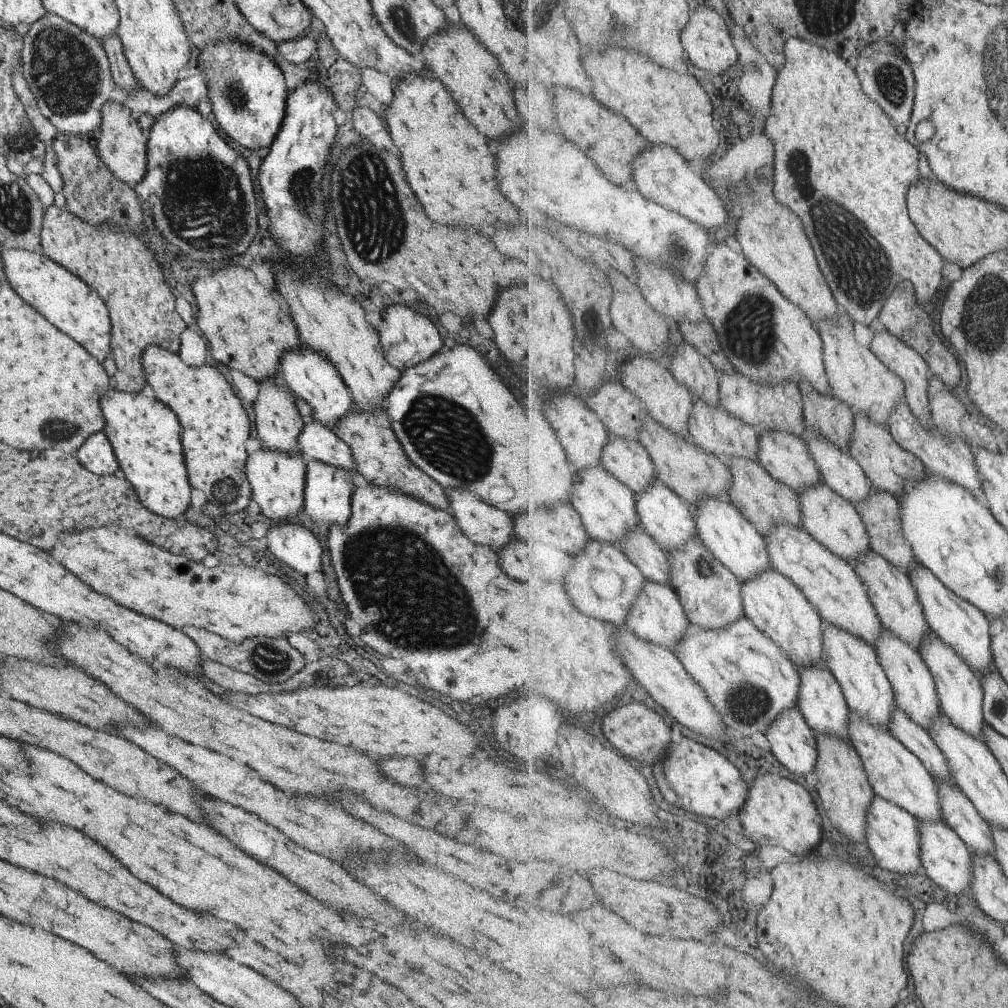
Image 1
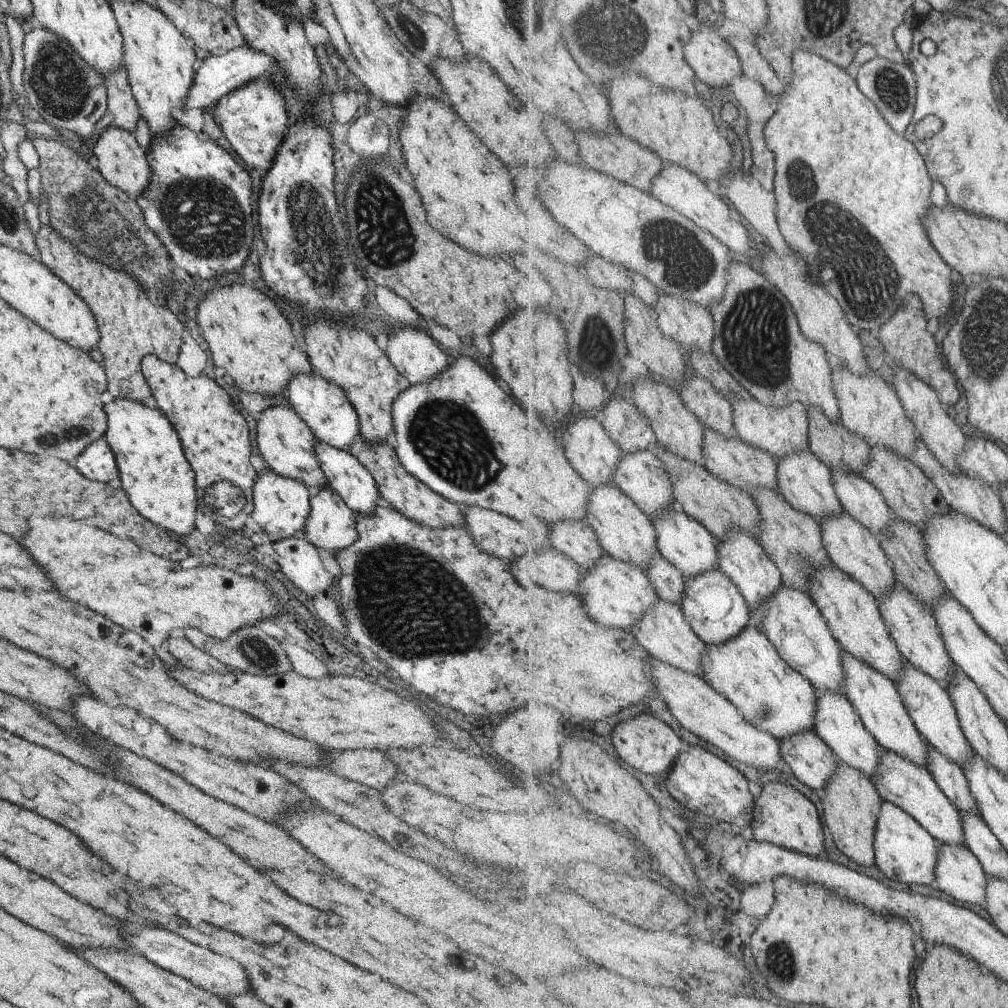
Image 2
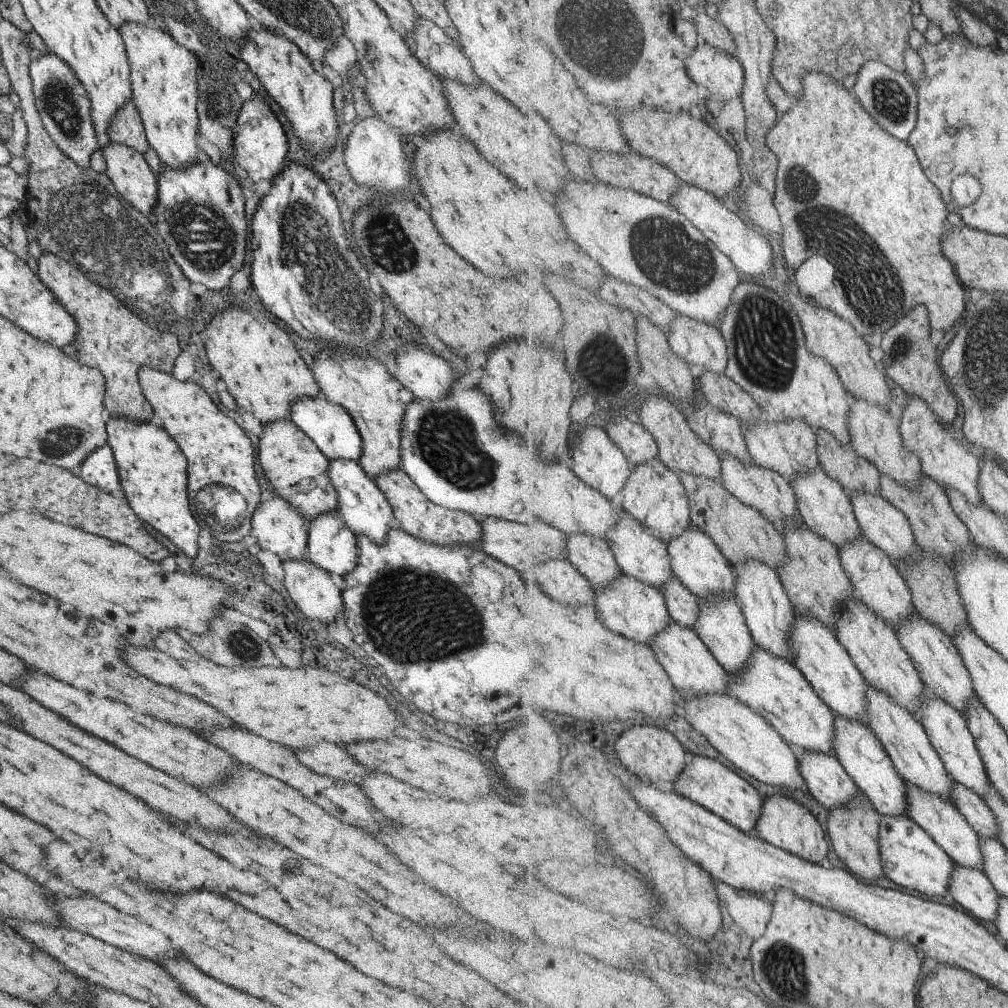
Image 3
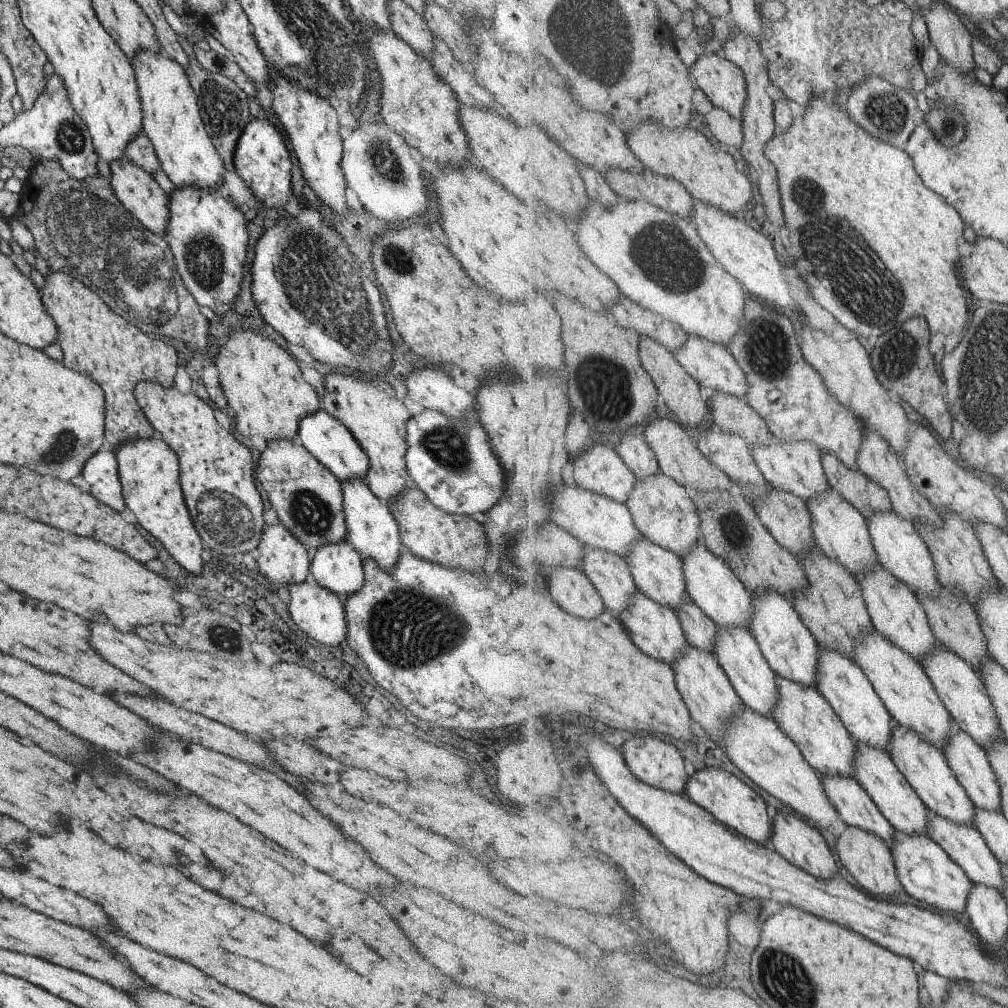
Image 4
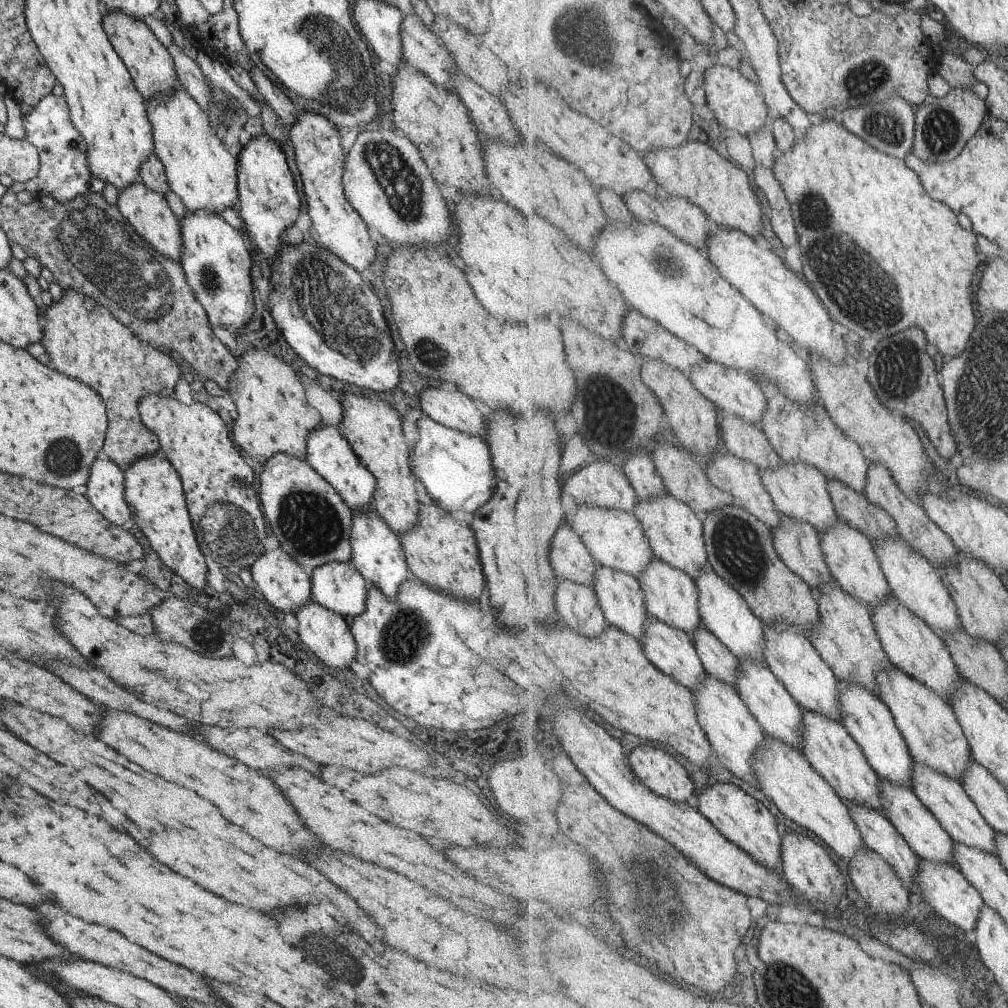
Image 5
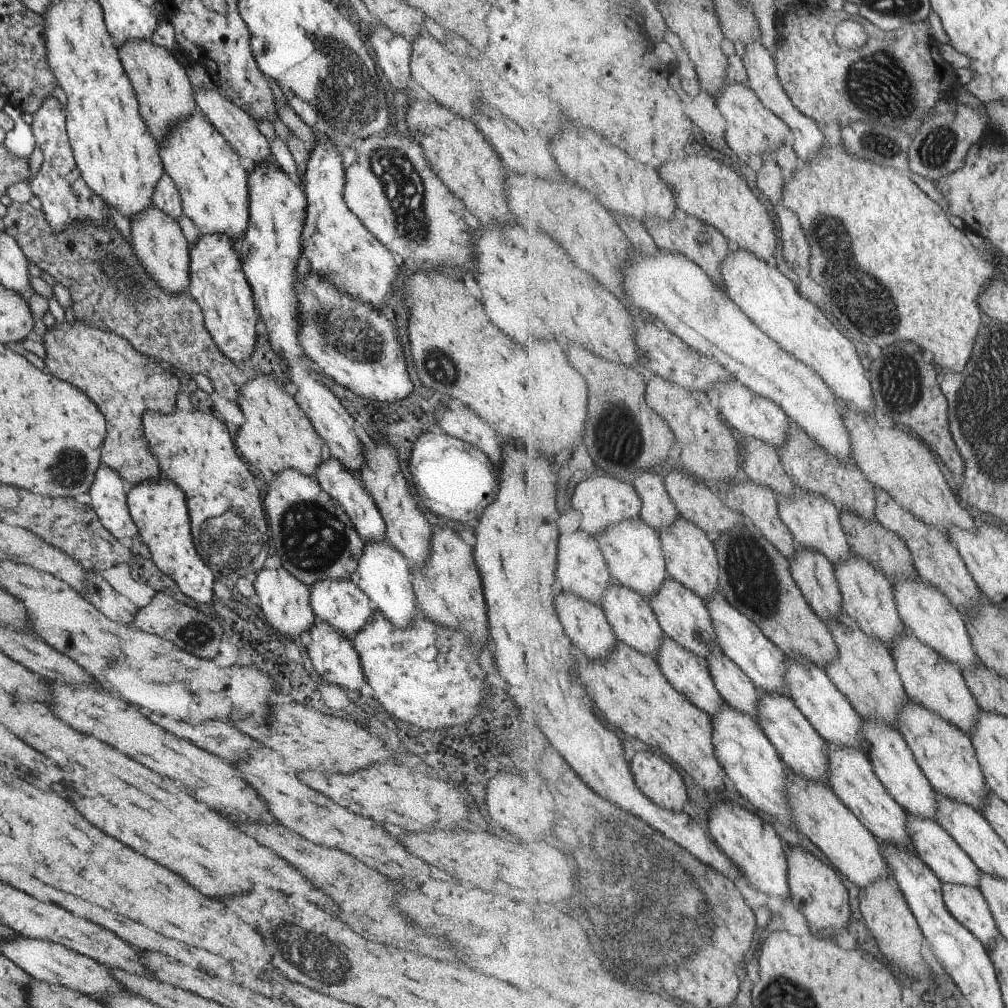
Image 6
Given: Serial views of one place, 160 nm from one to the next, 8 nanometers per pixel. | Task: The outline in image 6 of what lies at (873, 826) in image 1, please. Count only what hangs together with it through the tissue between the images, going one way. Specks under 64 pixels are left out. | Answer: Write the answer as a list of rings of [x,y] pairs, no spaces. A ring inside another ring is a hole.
[[[942,883],[944,901],[950,913],[988,948],[1000,934],[988,900],[979,887]]]

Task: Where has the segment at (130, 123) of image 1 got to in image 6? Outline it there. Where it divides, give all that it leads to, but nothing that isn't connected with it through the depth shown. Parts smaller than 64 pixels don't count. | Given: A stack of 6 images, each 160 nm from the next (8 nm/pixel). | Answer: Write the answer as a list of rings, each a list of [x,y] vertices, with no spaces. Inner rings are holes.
[[[150,204],[129,219],[129,241],[144,269],[168,293],[187,292],[189,286],[188,242],[183,237],[175,219]]]

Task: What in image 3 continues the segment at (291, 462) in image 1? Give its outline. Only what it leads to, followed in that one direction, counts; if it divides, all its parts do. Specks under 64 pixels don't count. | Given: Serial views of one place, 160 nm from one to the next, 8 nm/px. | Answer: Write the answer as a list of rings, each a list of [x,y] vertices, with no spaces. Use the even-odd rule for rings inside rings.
[[[273,492],[271,498],[258,502],[252,516],[252,535],[256,538],[256,543],[260,549],[271,550],[283,562],[287,559],[301,559],[305,557],[308,540],[308,533],[304,526],[305,519],[284,498]]]

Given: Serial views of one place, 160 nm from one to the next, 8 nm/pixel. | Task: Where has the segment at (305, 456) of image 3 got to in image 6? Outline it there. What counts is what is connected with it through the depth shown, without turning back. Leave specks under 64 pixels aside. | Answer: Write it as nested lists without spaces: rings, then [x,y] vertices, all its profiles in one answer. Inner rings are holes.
[[[286,468],[273,474],[262,485],[262,507],[267,514],[268,532],[273,548],[279,556],[280,566],[292,577],[309,588],[315,581],[354,578],[357,561],[362,555],[363,542],[355,532],[345,511],[326,492],[321,490],[315,478],[301,474],[298,470]]]

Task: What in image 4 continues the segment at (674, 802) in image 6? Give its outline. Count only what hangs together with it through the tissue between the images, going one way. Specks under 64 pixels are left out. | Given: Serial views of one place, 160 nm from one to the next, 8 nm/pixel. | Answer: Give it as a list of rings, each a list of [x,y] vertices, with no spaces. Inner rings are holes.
[[[634,735],[634,738],[624,742],[621,751],[629,768],[638,779],[672,793],[684,793],[690,776],[687,776],[687,770],[685,770],[685,758],[674,743],[665,742],[657,736],[641,738]]]

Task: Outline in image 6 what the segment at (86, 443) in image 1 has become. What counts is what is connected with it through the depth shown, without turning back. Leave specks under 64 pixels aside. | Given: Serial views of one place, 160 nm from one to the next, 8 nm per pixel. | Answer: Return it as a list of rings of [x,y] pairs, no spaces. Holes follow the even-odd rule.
[[[99,465],[88,488],[89,504],[99,522],[117,539],[131,538],[138,528],[128,513],[126,494],[120,476],[108,466]]]

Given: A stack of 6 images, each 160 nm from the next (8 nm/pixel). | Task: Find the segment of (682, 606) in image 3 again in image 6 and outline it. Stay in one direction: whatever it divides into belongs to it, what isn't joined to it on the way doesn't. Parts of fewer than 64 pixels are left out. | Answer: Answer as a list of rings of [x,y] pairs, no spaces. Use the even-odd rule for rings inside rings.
[[[723,650],[707,658],[713,682],[725,703],[756,718],[760,691],[756,684]]]

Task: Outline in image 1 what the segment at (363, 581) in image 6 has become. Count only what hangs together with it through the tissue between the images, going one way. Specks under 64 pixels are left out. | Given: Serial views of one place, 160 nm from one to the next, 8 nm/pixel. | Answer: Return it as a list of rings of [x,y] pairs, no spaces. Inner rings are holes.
[[[313,419],[311,422],[303,423],[296,439],[298,452],[306,460],[315,459],[355,472],[349,447],[319,421]]]

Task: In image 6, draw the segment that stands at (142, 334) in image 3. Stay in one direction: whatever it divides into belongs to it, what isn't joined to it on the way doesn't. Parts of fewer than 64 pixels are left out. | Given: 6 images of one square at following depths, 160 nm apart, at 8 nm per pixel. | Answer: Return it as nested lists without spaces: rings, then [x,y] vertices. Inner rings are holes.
[[[75,319],[71,325],[67,321],[55,323],[47,328],[40,340],[44,348],[44,365],[48,373],[55,378],[63,379],[79,389],[95,403],[105,419],[106,437],[101,445],[100,464],[114,470],[123,480],[134,486],[143,481],[158,479],[161,472],[156,458],[151,454],[148,442],[144,437],[141,415],[144,410],[151,409],[169,414],[175,409],[178,381],[174,375],[159,367],[159,362],[137,352],[130,342],[115,333],[101,327],[94,327],[85,321]]]

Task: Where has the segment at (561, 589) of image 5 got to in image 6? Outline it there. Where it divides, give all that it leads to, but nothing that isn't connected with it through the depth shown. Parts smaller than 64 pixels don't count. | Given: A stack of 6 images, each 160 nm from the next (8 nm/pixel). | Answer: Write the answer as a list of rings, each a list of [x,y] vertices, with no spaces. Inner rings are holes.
[[[557,590],[554,596],[555,608],[565,632],[572,638],[577,654],[591,659],[600,659],[608,655],[619,640],[609,624],[601,604],[595,604],[573,593]]]

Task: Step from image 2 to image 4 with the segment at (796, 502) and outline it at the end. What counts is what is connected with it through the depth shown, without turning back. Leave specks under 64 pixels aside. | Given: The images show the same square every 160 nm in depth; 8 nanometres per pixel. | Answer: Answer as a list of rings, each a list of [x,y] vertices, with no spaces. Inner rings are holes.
[[[827,489],[810,498],[807,506],[812,516],[816,544],[825,554],[842,562],[855,576],[872,569],[879,563],[868,527],[868,519],[859,507],[853,506],[853,503],[849,502],[838,490]]]

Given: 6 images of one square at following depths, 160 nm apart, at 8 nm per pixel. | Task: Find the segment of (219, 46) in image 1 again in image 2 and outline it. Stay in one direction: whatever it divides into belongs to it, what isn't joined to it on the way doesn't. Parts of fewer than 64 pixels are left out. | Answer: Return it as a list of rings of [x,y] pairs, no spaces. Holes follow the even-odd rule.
[[[257,79],[218,98],[212,112],[218,128],[245,166],[264,171],[271,166],[275,151],[288,128],[285,115],[279,91],[271,81],[258,82]]]

